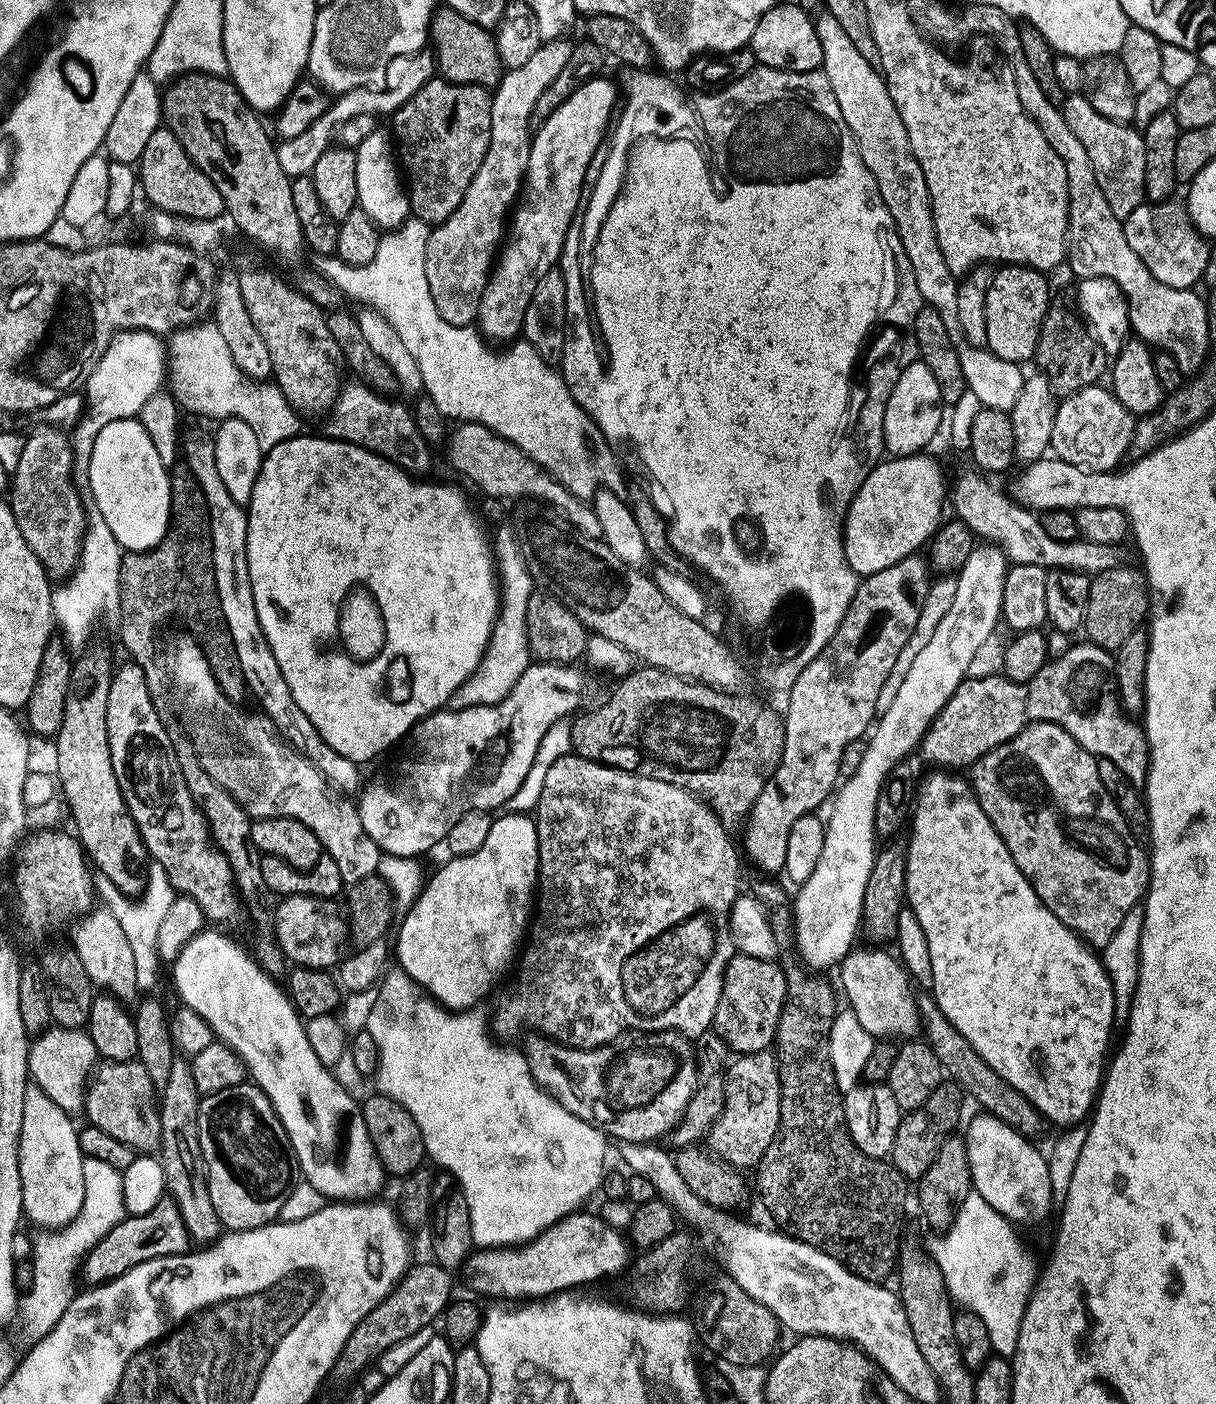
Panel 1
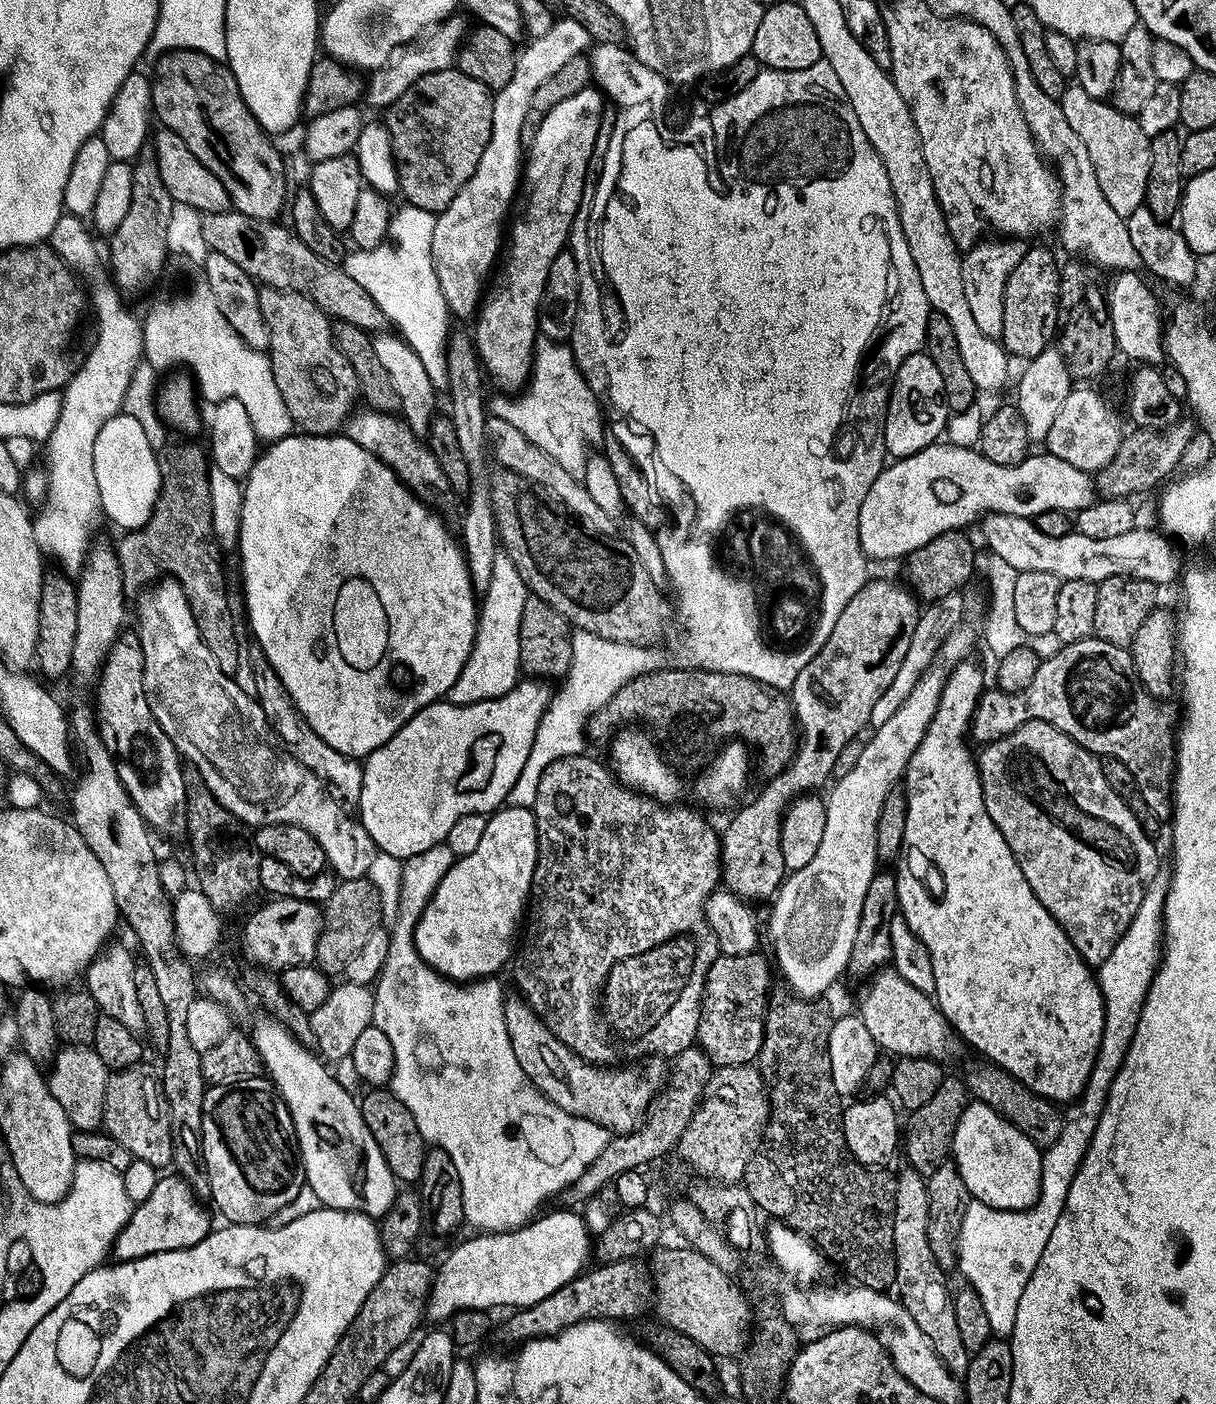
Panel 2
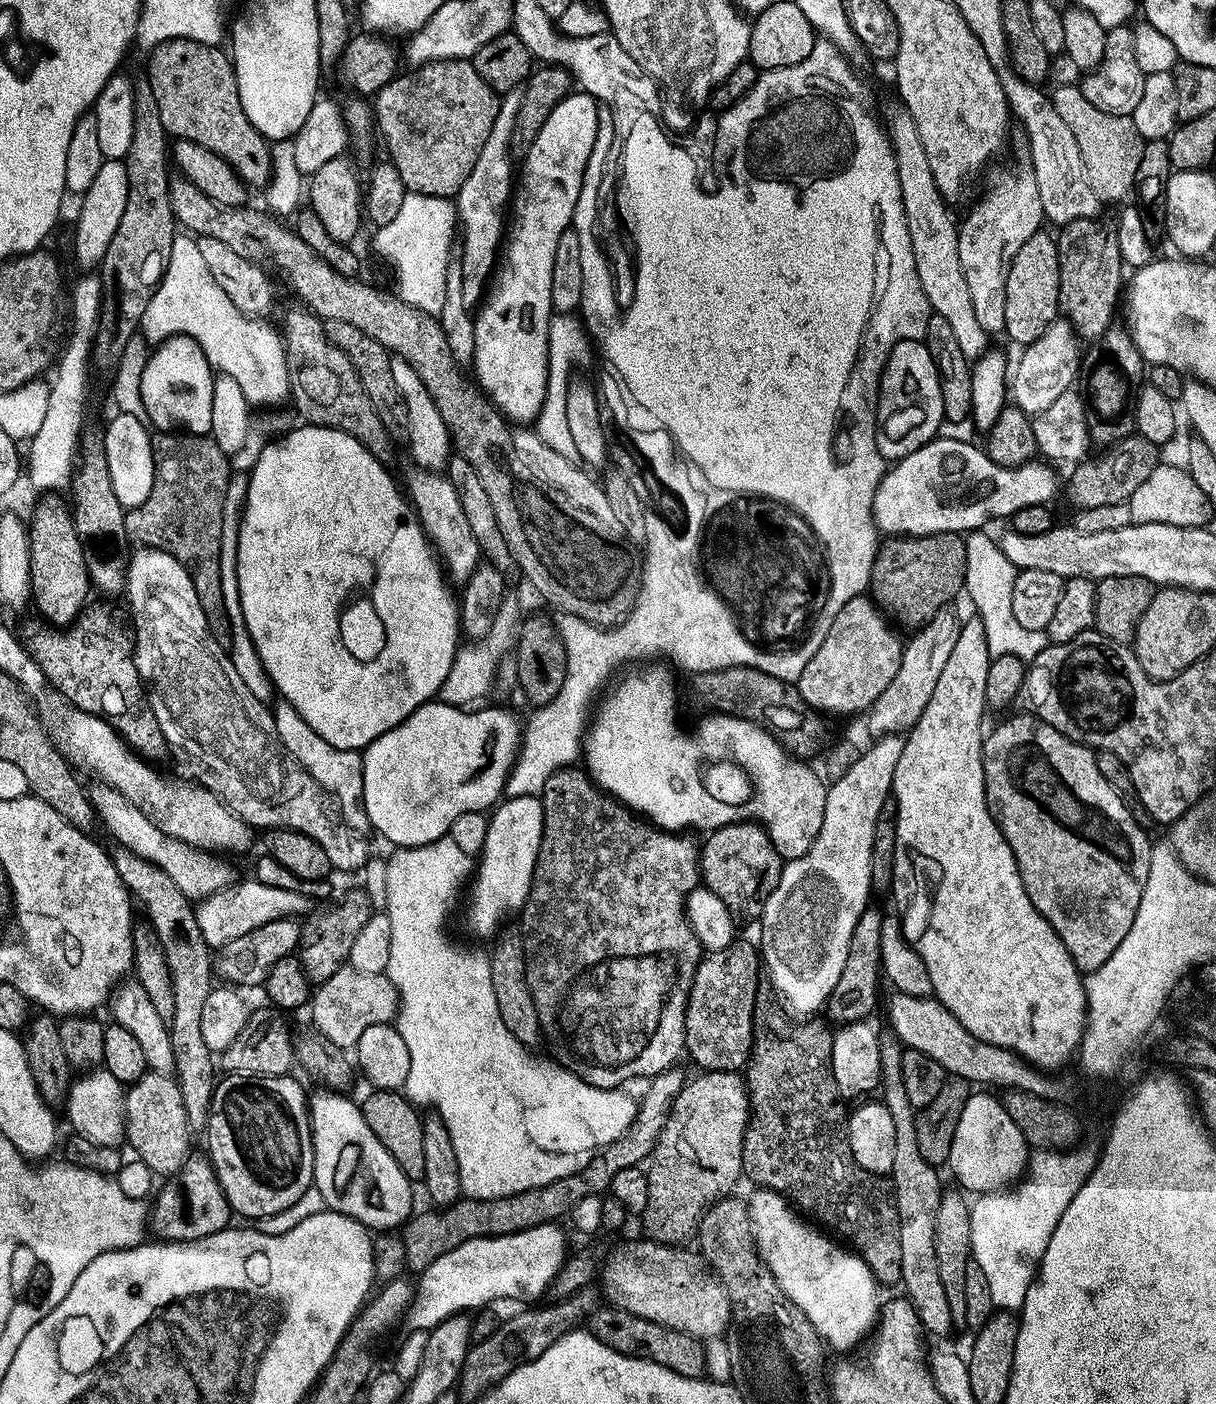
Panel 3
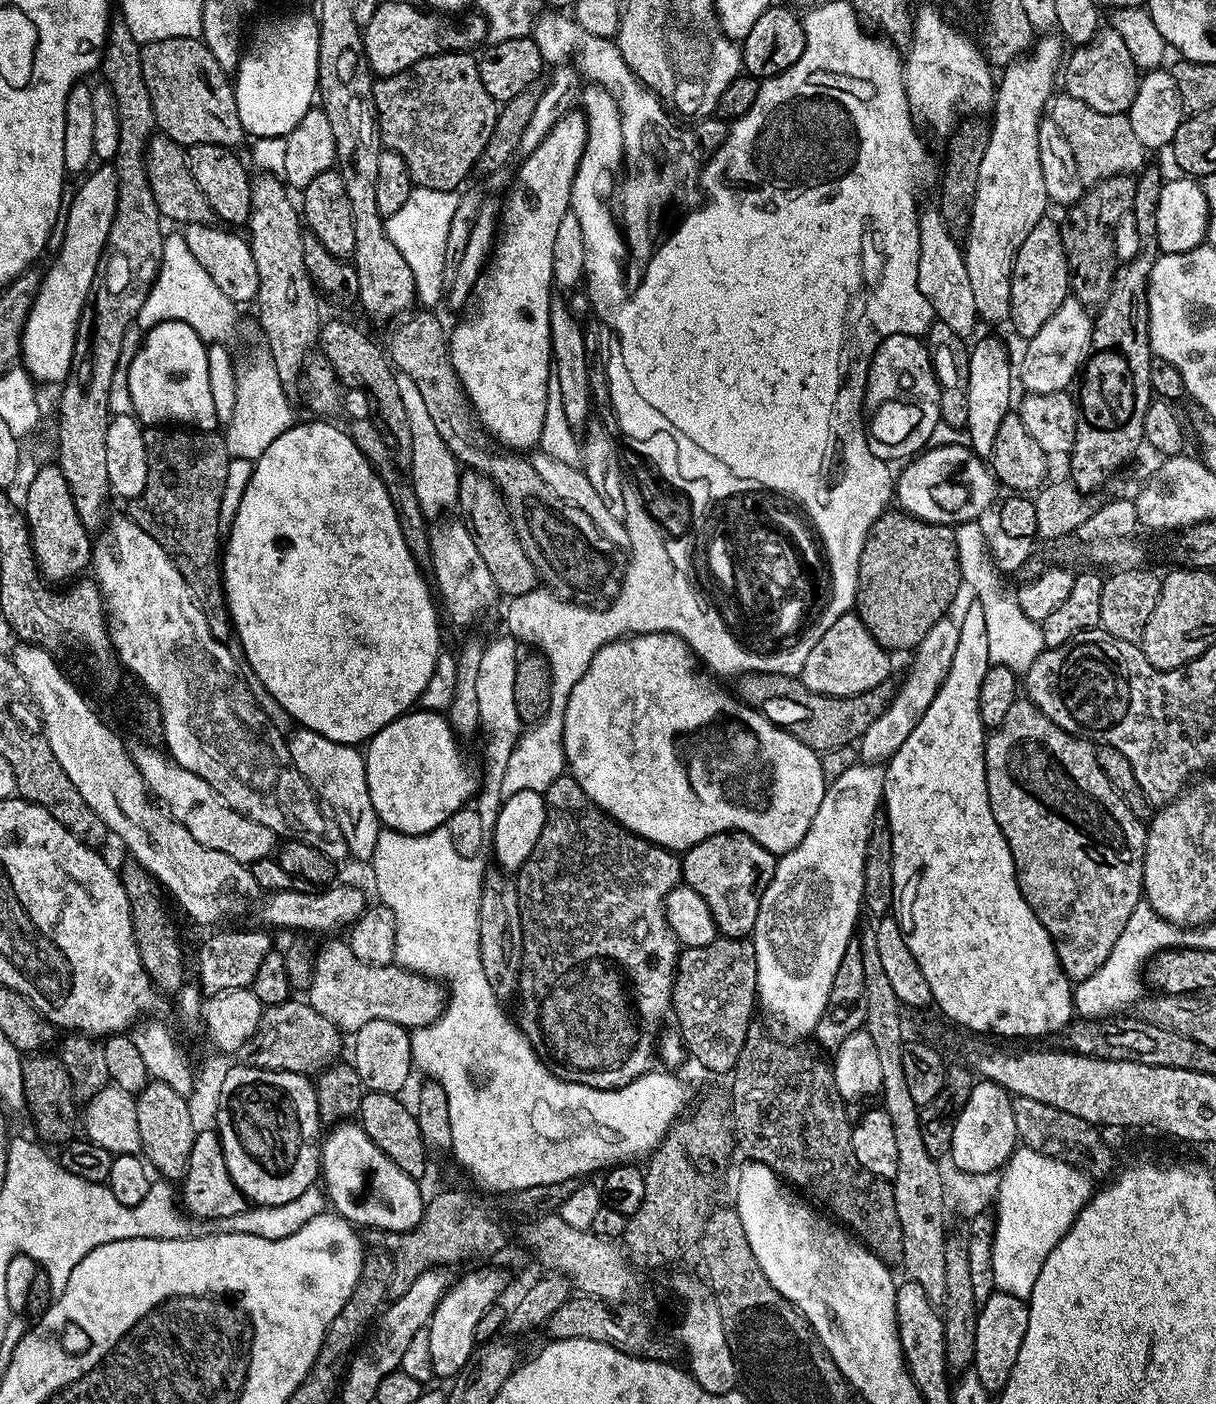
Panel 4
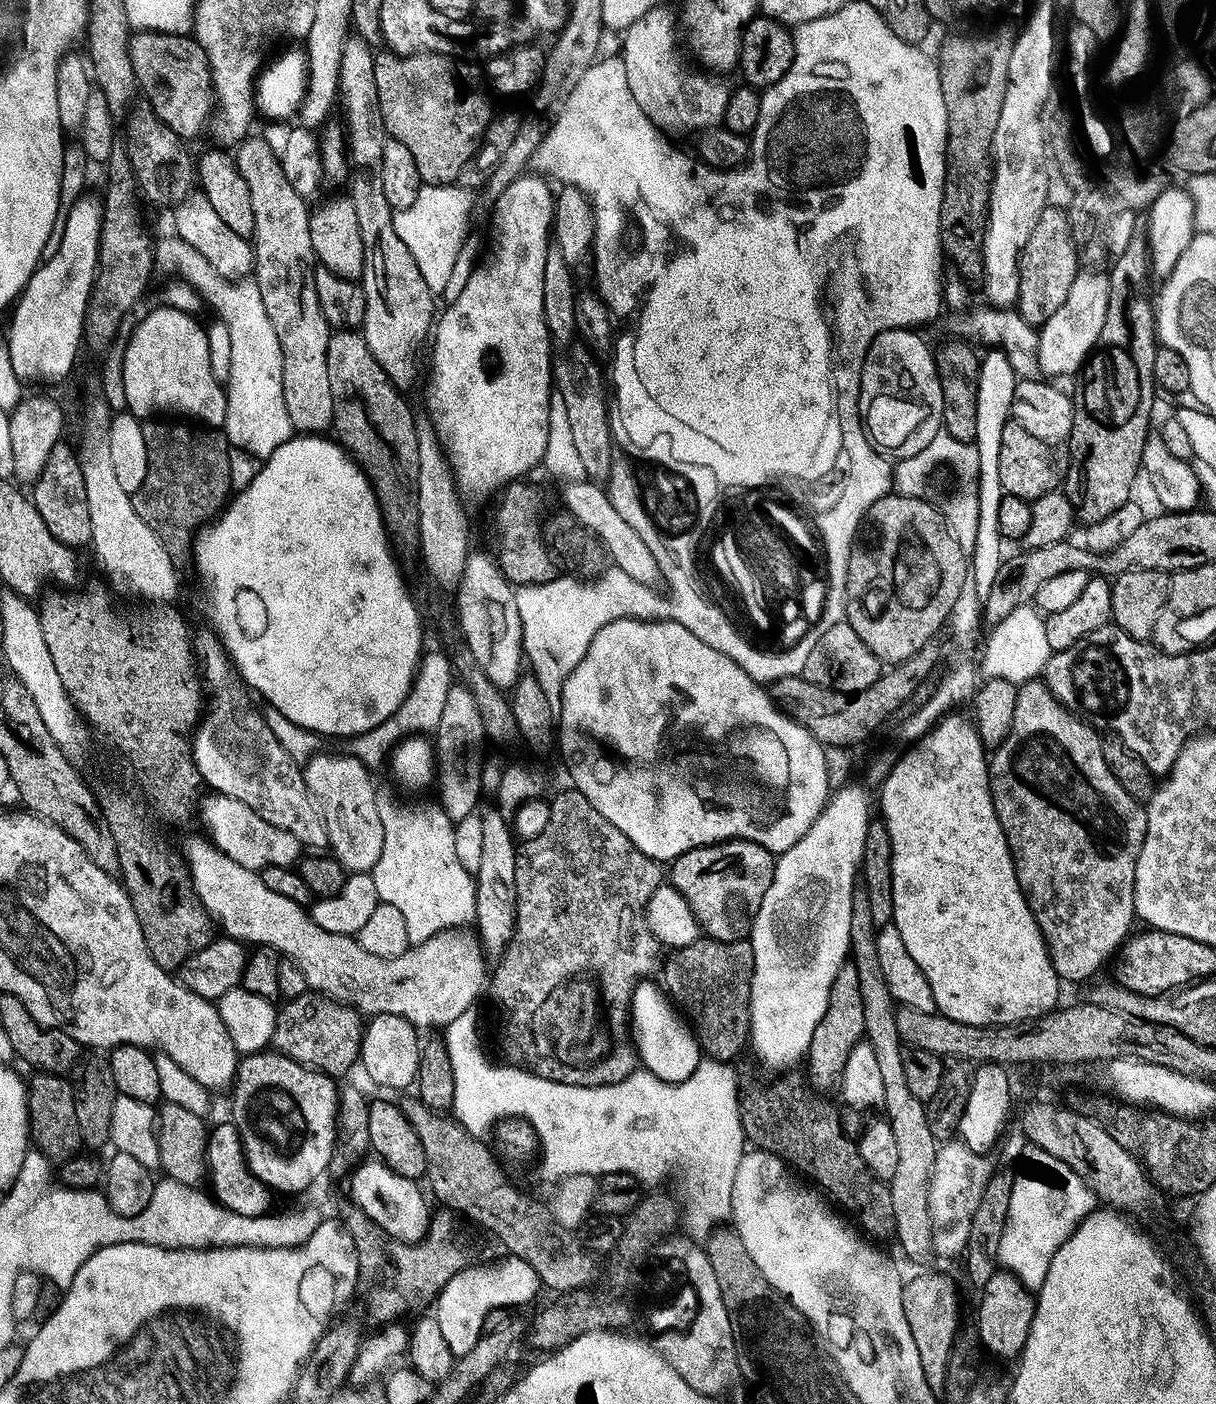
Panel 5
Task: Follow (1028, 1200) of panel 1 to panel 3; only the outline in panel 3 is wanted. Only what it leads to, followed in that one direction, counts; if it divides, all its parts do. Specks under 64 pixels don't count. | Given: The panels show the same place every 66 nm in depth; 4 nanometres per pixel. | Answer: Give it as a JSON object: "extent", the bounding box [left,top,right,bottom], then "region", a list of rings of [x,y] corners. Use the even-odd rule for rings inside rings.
{"extent":[946,1095,1030,1194],"region":[[[969,1095],[966,1110],[962,1110],[962,1118],[958,1118],[958,1130],[954,1130],[954,1142],[950,1146],[946,1165],[947,1171],[950,1170],[956,1175],[957,1182],[961,1184],[959,1187],[976,1192],[972,1194],[995,1194],[1007,1189],[1025,1171],[1029,1155],[1030,1148],[1022,1130],[1014,1126],[1010,1114],[1006,1114],[1003,1103],[997,1097],[995,1100],[992,1096]]]}

